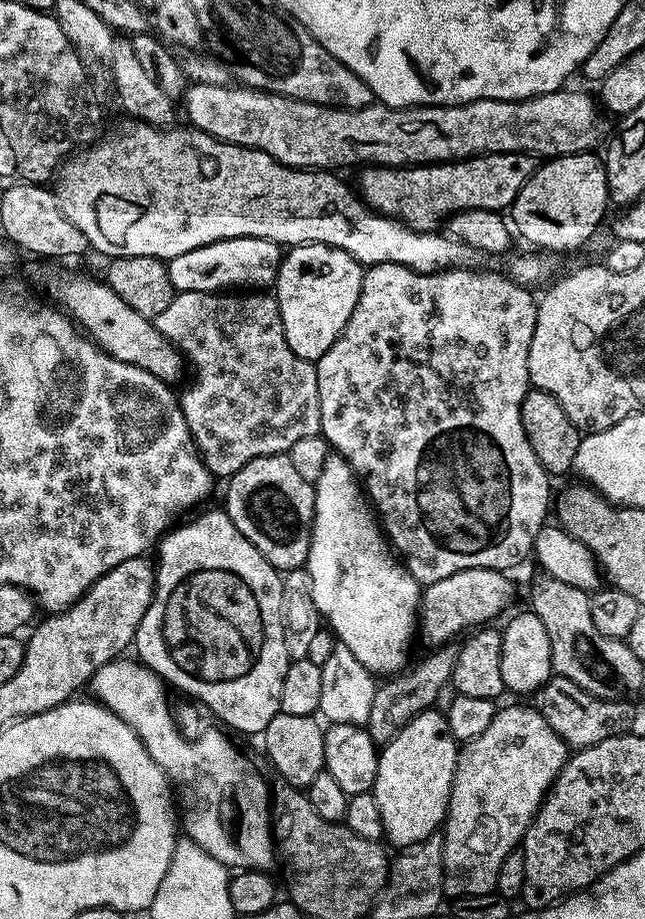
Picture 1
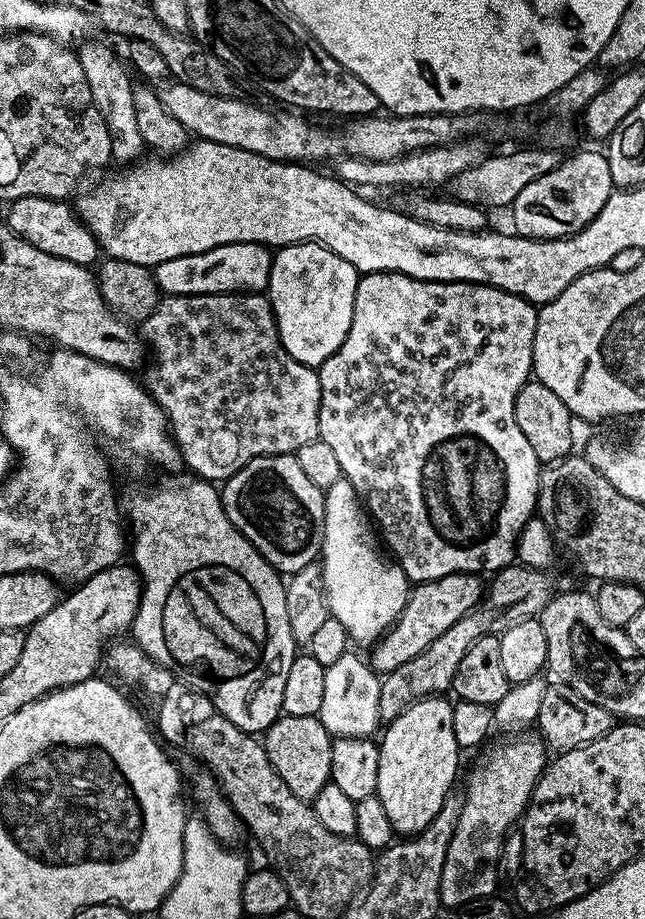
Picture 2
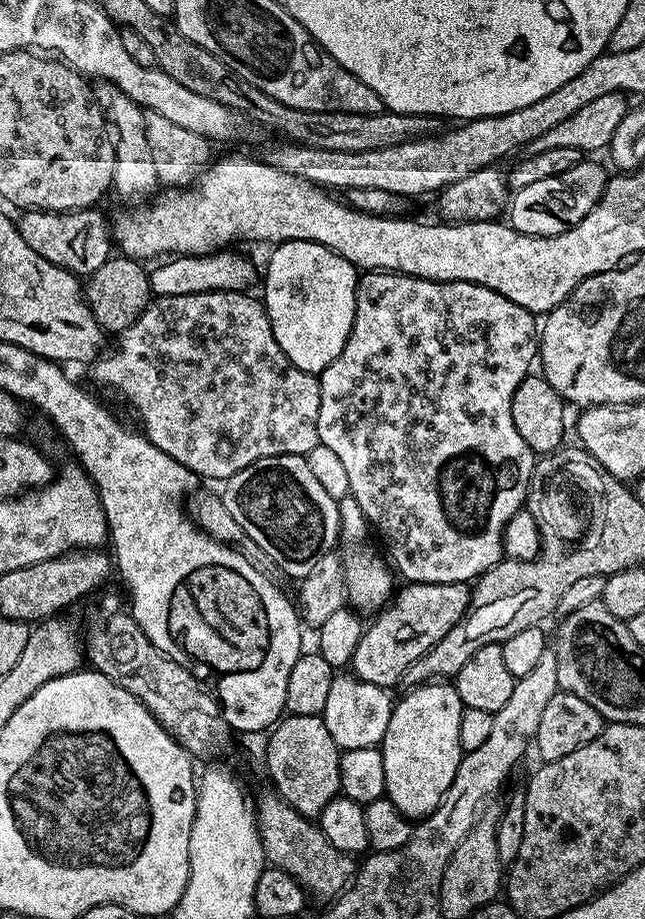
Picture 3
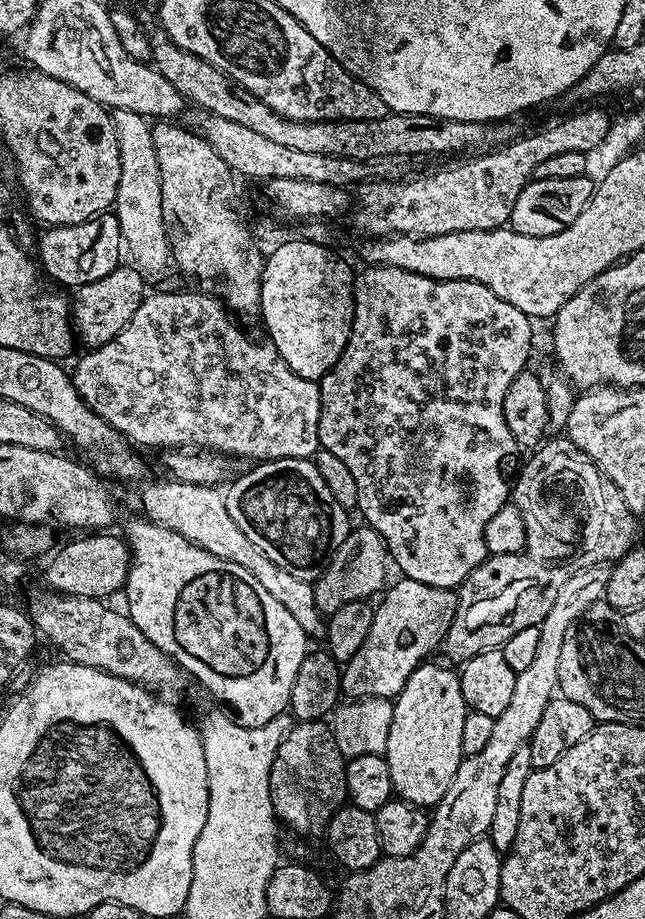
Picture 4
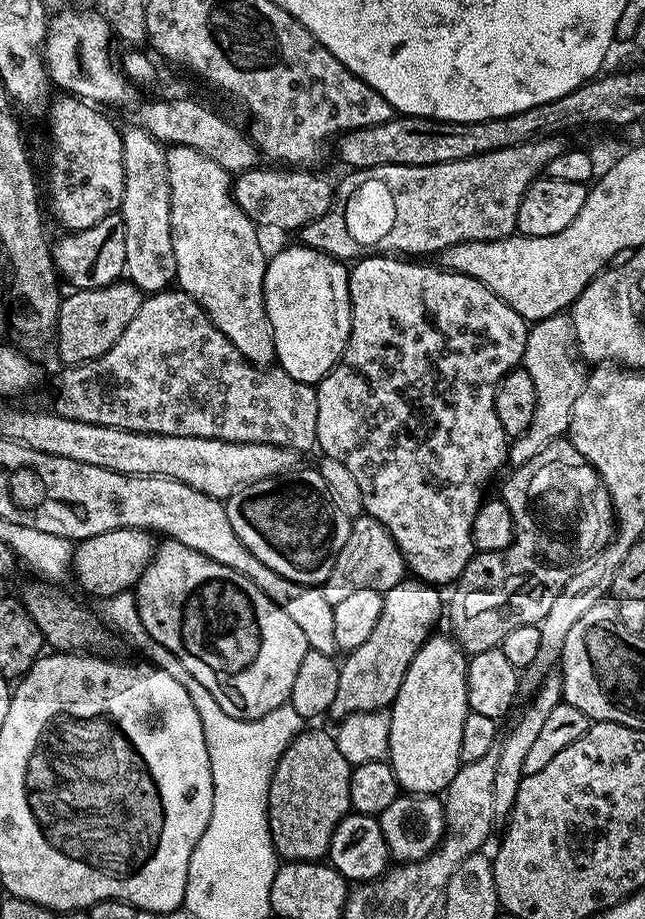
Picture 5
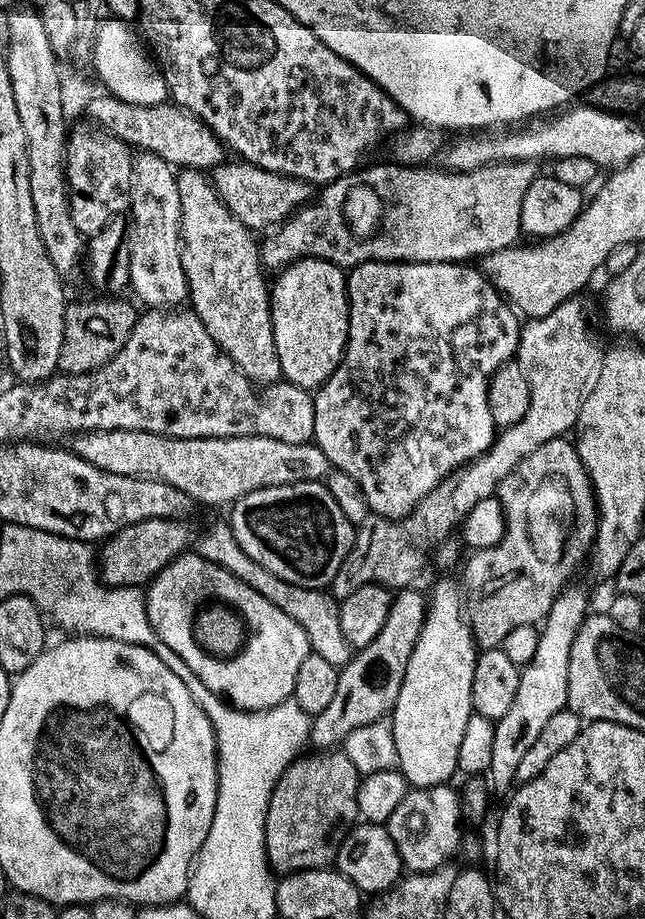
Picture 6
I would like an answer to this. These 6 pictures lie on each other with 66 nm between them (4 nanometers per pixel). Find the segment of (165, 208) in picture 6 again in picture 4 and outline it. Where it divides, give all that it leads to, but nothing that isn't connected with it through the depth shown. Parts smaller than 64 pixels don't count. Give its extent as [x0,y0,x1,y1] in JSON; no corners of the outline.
[111,109,170,270]

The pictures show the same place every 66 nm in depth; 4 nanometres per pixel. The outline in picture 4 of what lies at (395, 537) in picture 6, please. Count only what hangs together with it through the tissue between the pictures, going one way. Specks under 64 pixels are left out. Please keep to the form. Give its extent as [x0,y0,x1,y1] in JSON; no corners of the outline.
[314,526,390,614]

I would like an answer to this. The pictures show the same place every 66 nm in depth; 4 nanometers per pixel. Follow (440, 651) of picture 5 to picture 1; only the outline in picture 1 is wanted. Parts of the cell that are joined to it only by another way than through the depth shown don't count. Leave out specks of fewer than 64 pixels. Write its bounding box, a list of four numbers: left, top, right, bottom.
[371,710,458,849]

